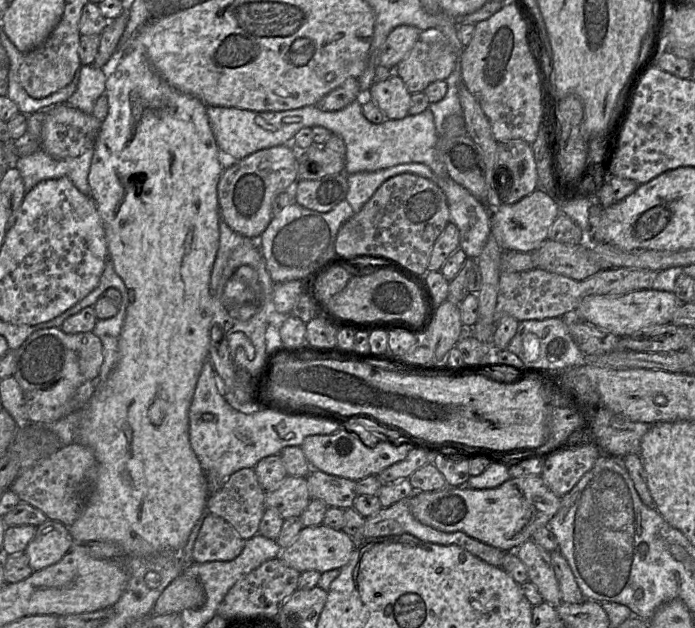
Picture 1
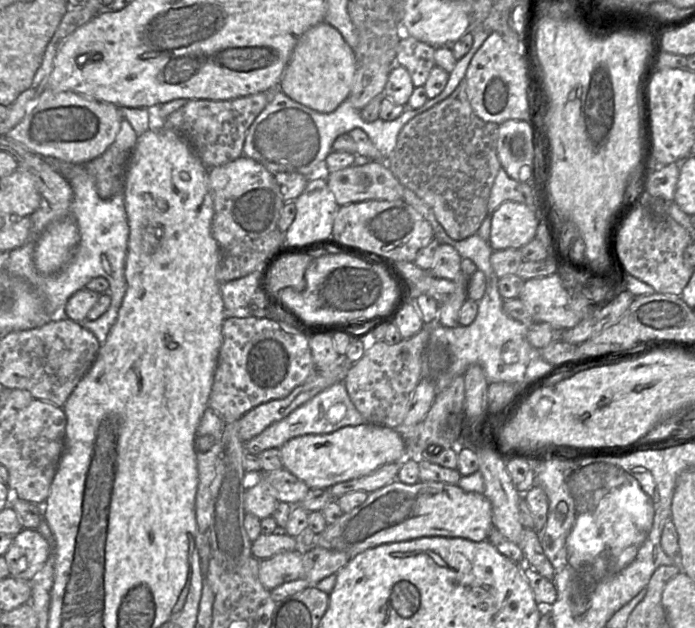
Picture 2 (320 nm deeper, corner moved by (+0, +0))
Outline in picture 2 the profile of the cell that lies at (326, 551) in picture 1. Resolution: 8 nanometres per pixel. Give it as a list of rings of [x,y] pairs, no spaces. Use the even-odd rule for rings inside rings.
[[[298,551],[280,552],[259,562],[259,580],[269,591],[302,578],[305,578],[305,567],[303,555]]]

